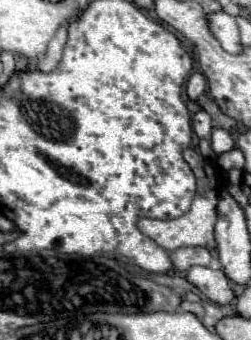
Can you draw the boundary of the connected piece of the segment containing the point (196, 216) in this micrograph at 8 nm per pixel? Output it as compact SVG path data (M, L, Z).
M193 148L183 150L183 158L187 160L187 164L193 168L199 184L197 184L197 194L195 200L191 204L191 210L187 214L183 214L181 218L173 218L173 220L153 220L153 218L141 218L139 220L139 230L145 236L151 236L151 240L155 240L161 248L173 252L181 246L203 246L207 250L215 248L215 238L213 238L213 226L217 222L217 194L215 194L215 184L211 180L215 180L213 172L211 172L211 164Z

